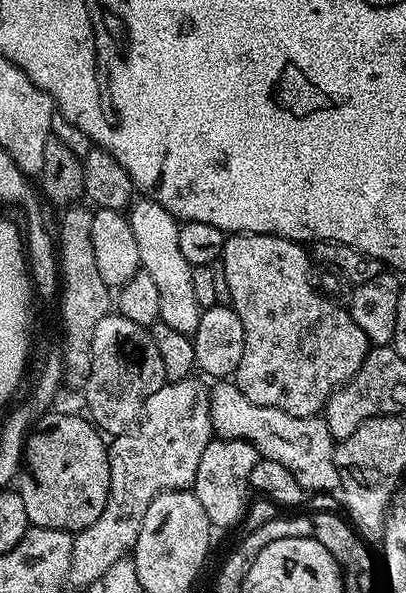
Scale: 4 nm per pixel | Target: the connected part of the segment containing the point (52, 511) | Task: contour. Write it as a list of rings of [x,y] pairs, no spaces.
[[[47,412],[33,423],[26,437],[24,465],[16,489],[24,500],[31,526],[77,532],[96,524],[110,491],[110,452],[108,442],[89,417]]]

